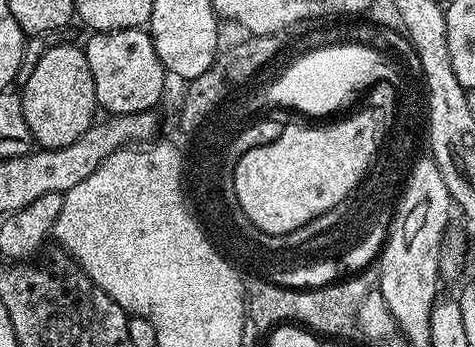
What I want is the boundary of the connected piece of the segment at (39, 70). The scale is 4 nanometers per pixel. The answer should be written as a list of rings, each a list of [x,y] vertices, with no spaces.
[[[50,45],[47,52],[35,64],[35,72],[24,79],[20,87],[21,107],[27,120],[27,128],[33,134],[34,143],[46,150],[58,150],[67,144],[75,144],[83,132],[93,125],[98,113],[95,96],[95,80],[91,80],[91,68],[87,64],[84,49],[78,46]]]

